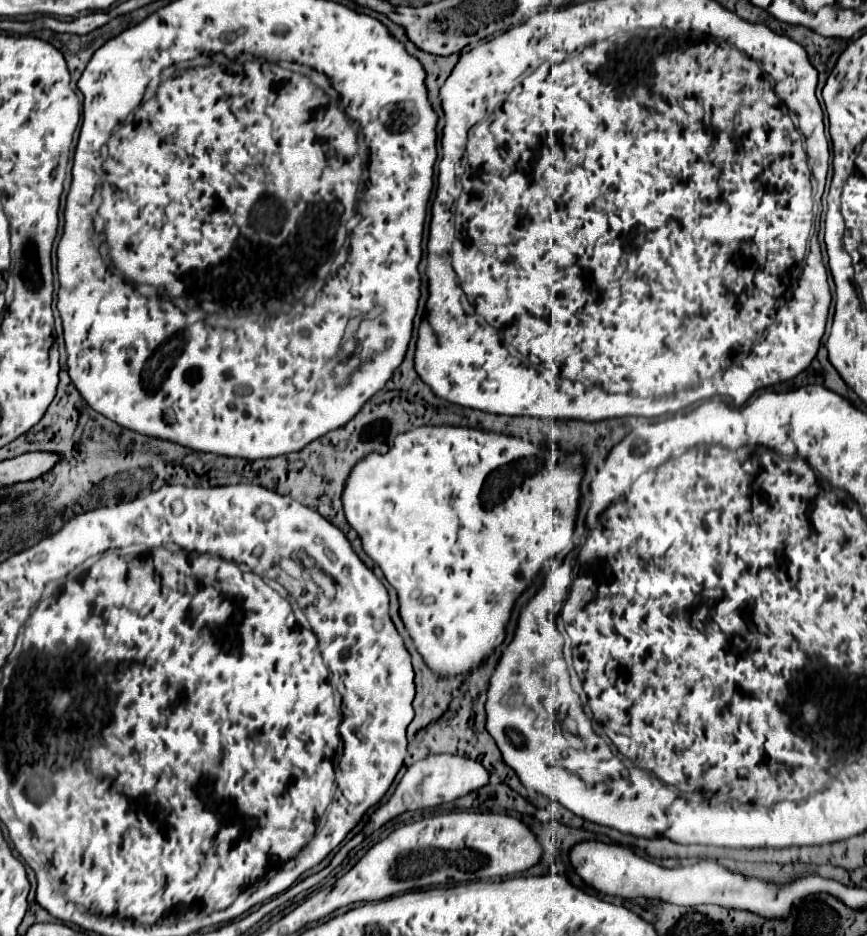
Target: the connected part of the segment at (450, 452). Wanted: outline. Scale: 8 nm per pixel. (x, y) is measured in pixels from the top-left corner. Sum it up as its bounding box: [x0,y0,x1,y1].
[342,425,588,679]

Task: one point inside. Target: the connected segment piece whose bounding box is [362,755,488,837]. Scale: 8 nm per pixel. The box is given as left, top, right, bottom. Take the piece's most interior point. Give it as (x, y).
(437, 779)

